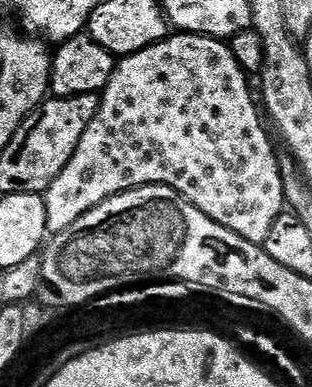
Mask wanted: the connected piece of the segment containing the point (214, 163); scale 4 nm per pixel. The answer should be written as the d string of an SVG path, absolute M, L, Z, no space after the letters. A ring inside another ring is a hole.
M174 33L150 47L146 47L140 53L119 58L105 91L101 92L96 117L92 117L92 125L88 125L88 129L84 129L84 137L80 137L80 145L76 145L76 153L72 153L72 161L68 161L68 165L64 165L64 173L60 173L60 177L56 177L56 181L52 181L52 185L44 192L48 209L47 232L50 235L60 234L64 229L68 229L68 225L76 225L76 221L80 221L80 217L84 217L84 213L96 209L96 205L100 205L120 193L130 191L133 187L164 185L176 189L176 193L180 193L188 202L196 205L196 209L200 209L200 213L204 213L208 217L212 217L212 221L224 225L224 229L232 229L232 233L244 237L244 241L262 244L264 237L268 237L268 229L272 229L272 221L276 221L276 217L281 215L286 207L286 198L278 164L280 155L279 152L274 152L275 140L264 122L264 115L256 102L255 92L254 95L250 92L249 82L251 83L251 80L236 61L229 46L223 40L210 39L207 35Z

